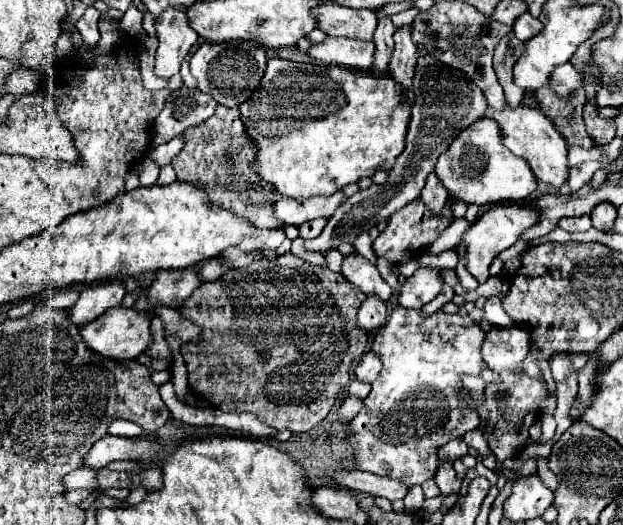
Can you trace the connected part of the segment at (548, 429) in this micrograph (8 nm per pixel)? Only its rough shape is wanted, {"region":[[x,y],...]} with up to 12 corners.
{"region":[[543,415],[543,433],[537,443],[553,439],[555,419],[553,415]]}

